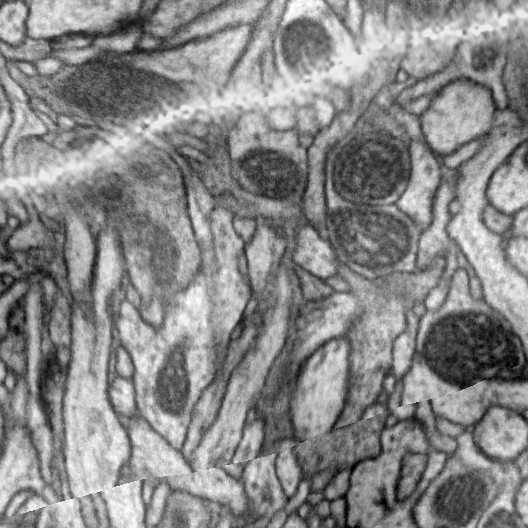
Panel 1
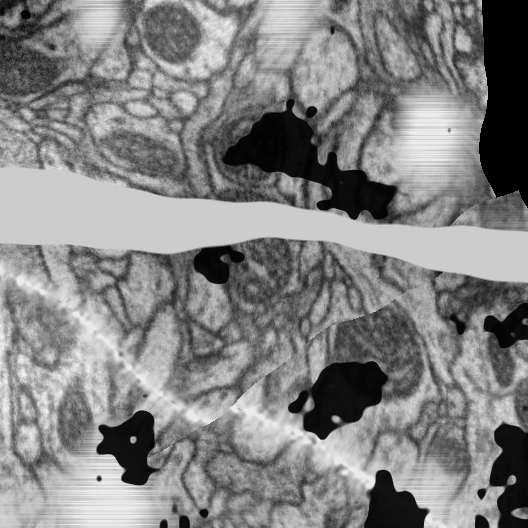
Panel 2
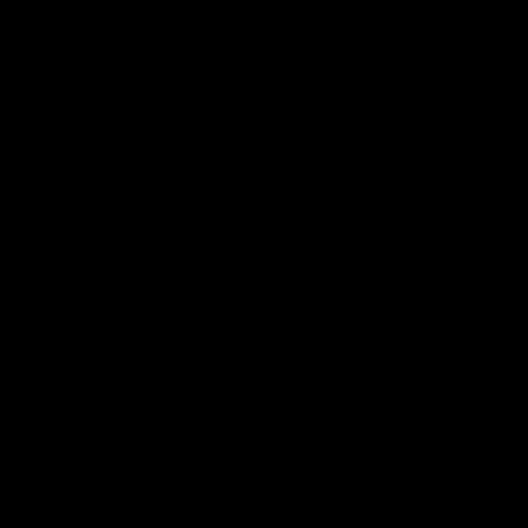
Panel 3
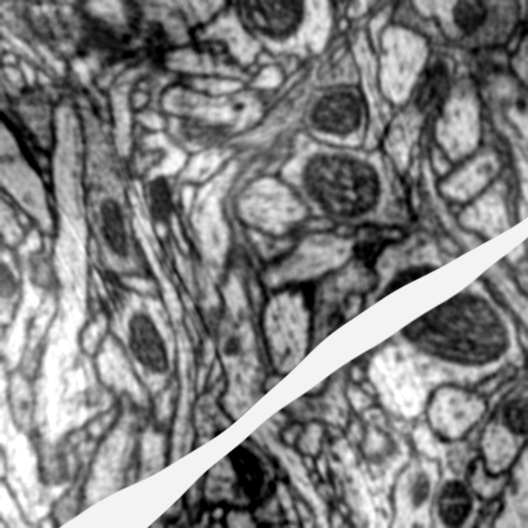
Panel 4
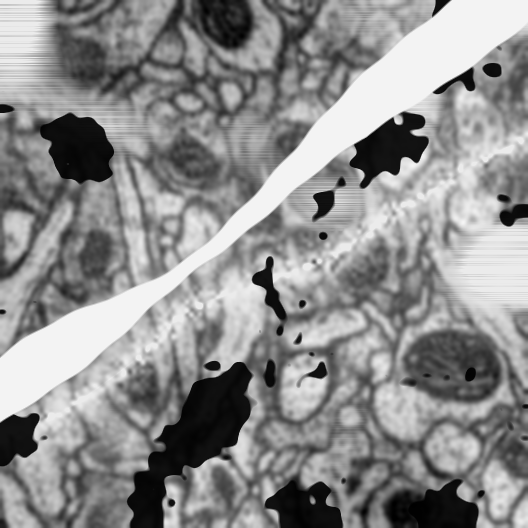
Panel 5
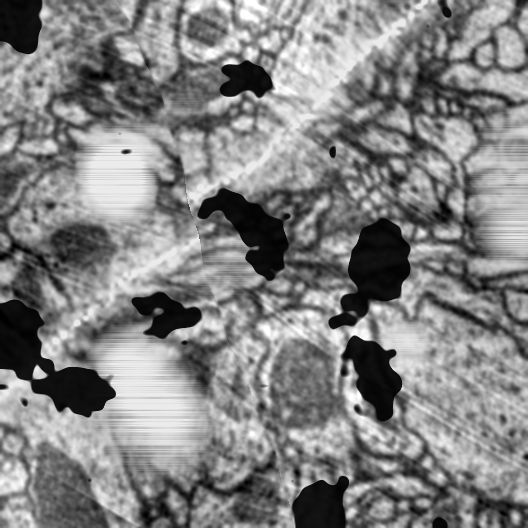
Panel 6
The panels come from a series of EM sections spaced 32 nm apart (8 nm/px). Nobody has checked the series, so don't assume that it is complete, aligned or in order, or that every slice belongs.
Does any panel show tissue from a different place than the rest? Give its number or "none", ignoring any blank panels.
6

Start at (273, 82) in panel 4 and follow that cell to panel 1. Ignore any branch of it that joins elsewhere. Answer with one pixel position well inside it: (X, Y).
(326, 114)

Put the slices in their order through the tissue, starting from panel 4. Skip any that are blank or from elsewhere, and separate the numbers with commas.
4, 5, 2, 1

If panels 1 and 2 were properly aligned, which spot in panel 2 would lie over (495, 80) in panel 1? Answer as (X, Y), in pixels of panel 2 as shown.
(353, 24)

